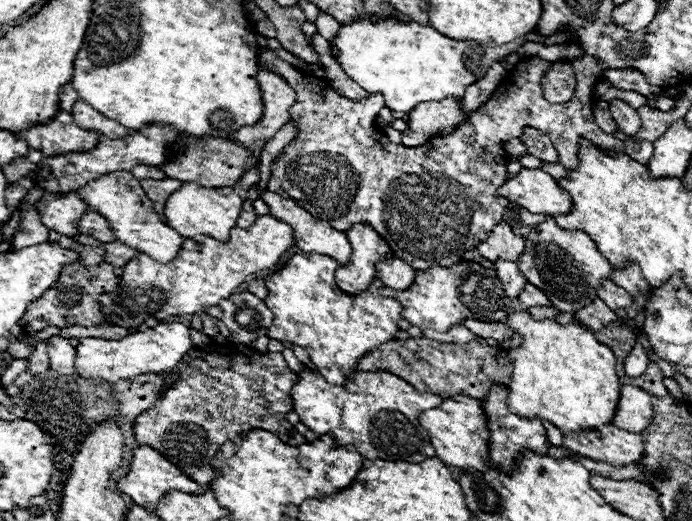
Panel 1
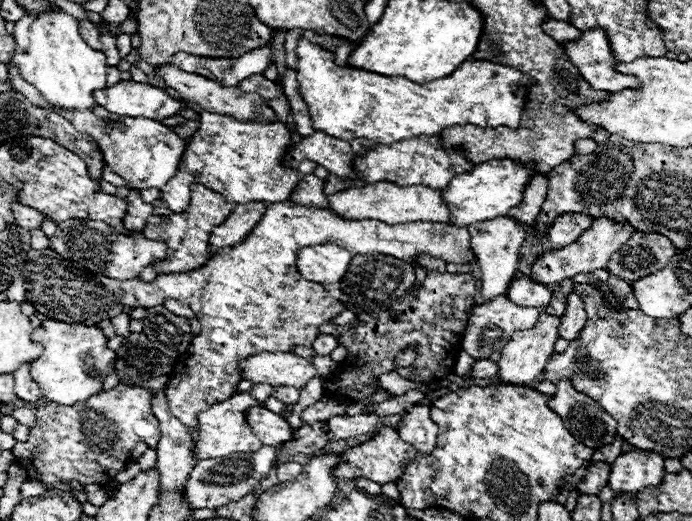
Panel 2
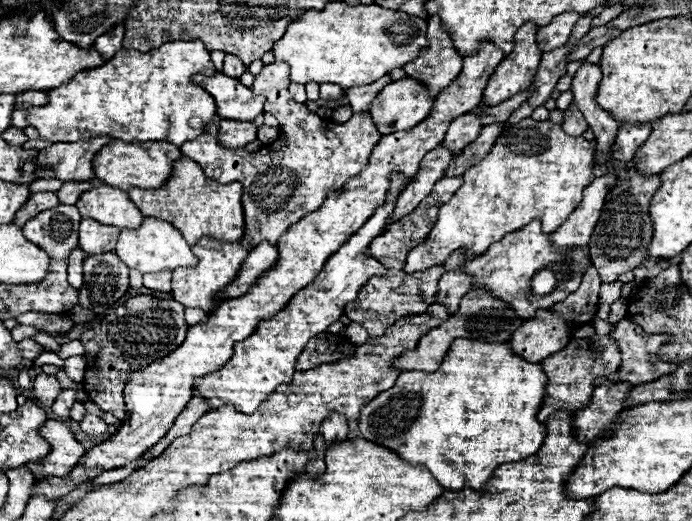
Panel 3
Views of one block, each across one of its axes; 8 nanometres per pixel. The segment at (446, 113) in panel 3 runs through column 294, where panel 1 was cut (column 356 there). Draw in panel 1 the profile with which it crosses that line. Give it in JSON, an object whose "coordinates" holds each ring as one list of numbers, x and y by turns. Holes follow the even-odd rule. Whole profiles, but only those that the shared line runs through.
{"coordinates":[[362,222,348,228,346,238,352,246,352,254,348,264,336,270,336,284,348,294,358,294,372,284,376,276,376,260,390,258,392,250,376,230]]}

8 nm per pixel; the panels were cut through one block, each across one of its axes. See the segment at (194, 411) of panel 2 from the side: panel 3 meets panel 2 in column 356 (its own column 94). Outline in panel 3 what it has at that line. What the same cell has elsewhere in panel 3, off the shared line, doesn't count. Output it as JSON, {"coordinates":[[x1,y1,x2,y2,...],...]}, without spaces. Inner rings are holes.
{"coordinates":[[82,220,80,222,80,248,88,254,106,254,114,252,118,230,115,226,104,226,94,220]]}

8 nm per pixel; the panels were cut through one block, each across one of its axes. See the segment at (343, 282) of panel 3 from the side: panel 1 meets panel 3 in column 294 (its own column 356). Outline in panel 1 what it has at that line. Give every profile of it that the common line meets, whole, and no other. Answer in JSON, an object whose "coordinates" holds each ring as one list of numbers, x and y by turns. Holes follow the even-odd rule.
{"coordinates":[[295,253,282,270,264,278,270,292,264,302,274,312,268,338,306,348,318,372,330,384,344,384,346,374,356,372,360,356,394,338,402,316,400,302,378,294,378,288,384,286,378,278,372,280,368,290,350,296,336,286,336,268,338,262,330,256]]}

